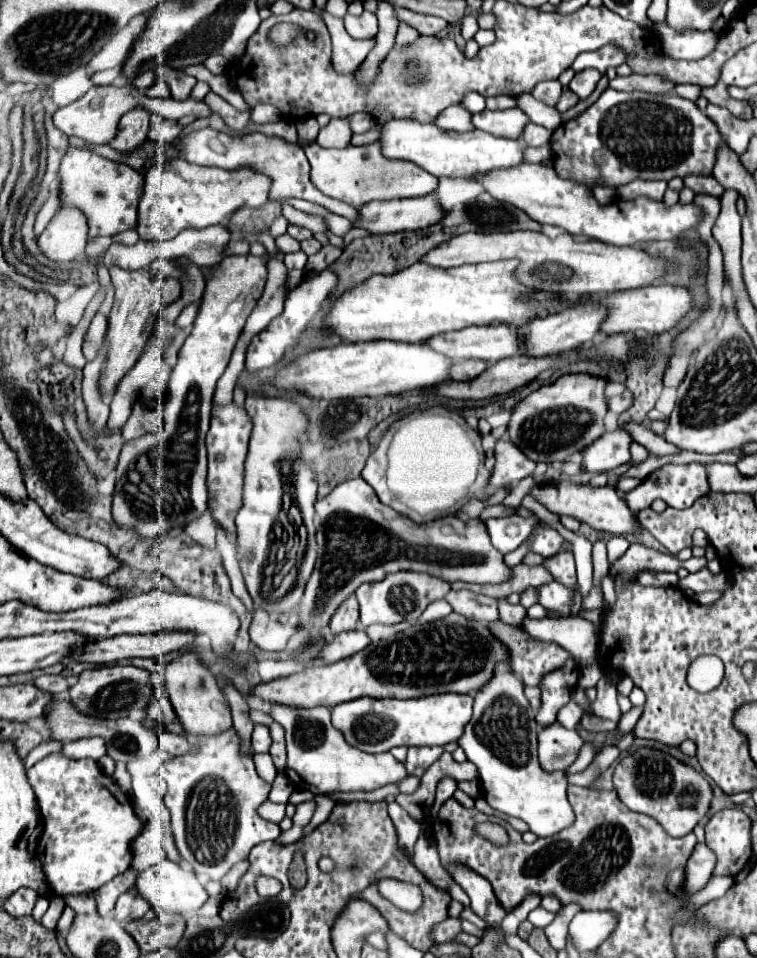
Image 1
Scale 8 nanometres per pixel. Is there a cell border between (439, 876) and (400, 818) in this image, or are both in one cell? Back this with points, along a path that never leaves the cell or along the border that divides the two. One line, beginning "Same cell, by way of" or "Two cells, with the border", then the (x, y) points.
Two cells, with the border (411, 857), (414, 855), (415, 844), (421, 834), (421, 831), (424, 829)

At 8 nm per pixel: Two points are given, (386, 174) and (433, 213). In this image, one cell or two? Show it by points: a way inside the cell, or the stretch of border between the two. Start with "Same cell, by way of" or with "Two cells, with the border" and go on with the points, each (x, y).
Two cells, with the border (358, 210), (364, 204), (368, 204), (368, 202), (371, 201), (417, 198), (431, 194)

